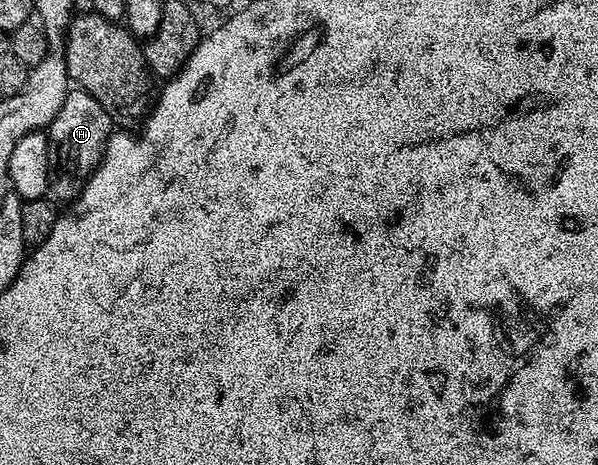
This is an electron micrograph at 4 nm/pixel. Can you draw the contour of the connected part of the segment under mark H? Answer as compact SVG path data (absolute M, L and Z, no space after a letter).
M80 87L70 88L59 115L50 123L47 130L49 139L49 193L57 203L72 203L81 194L89 176L99 167L105 148L114 132L114 118L98 101Z

